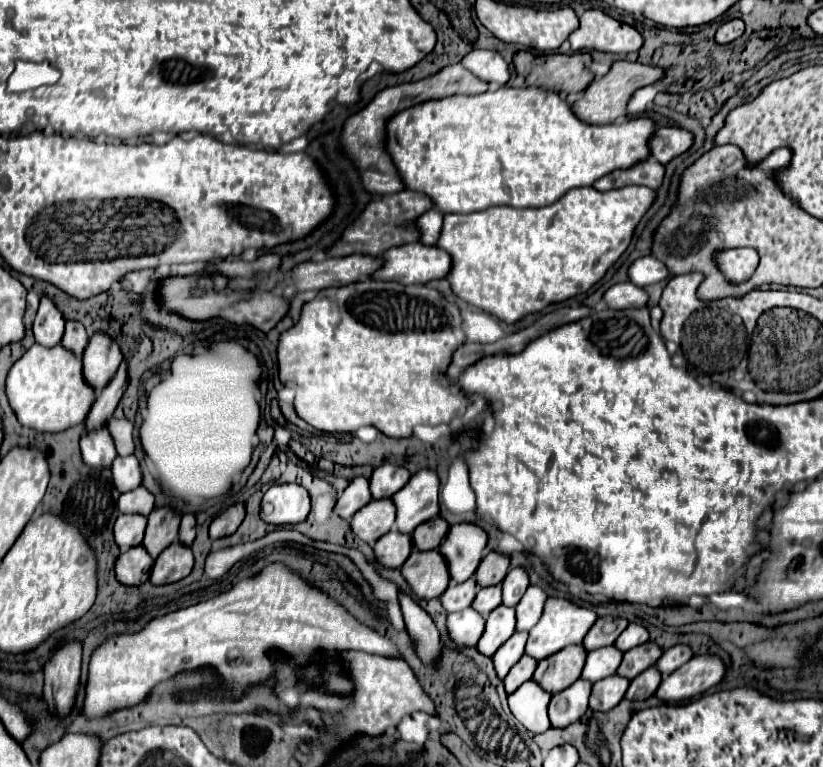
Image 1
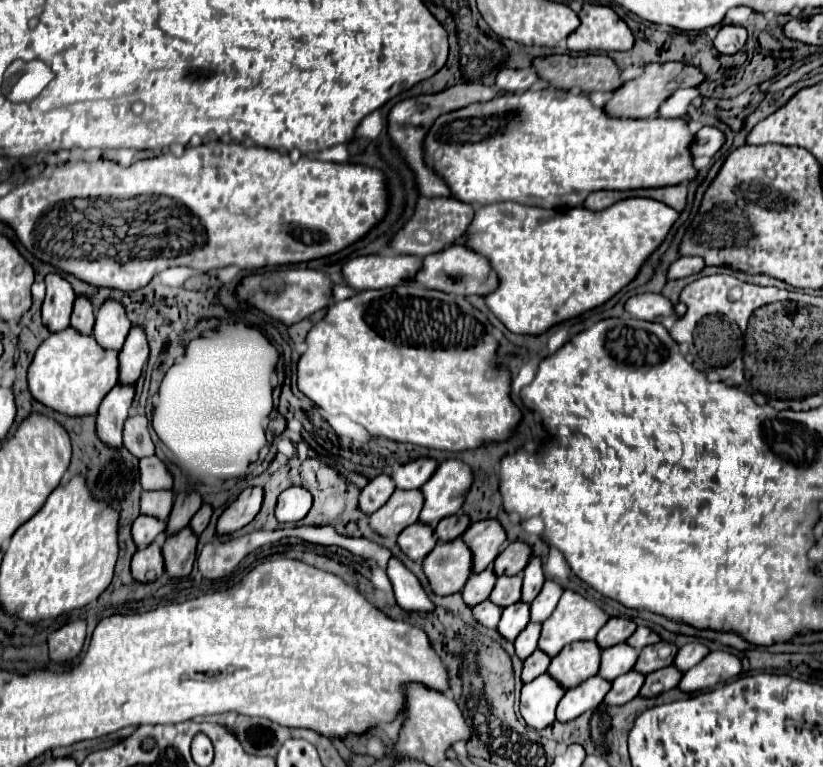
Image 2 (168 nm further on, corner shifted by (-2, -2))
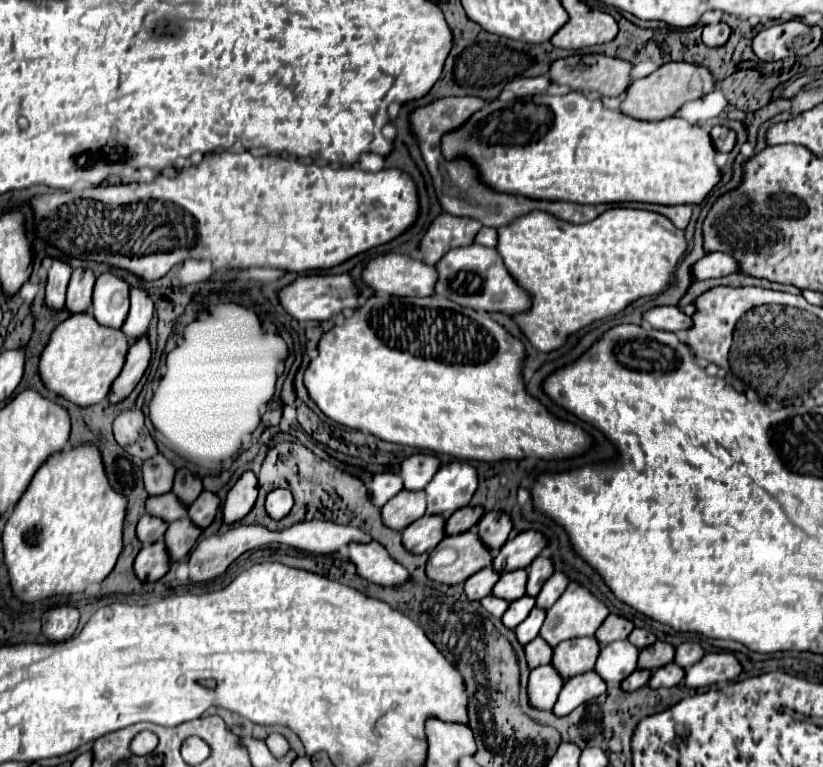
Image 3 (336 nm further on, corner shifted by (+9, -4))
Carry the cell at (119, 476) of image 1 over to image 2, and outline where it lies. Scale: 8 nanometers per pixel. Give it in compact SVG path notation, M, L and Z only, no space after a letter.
M157 456L141 458L139 472L141 472L141 486L145 490L171 490L173 488L171 472L167 470L165 462Z

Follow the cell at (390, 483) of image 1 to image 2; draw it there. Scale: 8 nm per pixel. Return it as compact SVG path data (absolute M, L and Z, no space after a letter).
M419 458L405 466L399 466L393 472L393 480L395 480L397 488L403 488L403 490L421 488L433 476L437 466L439 466L439 462L435 458Z

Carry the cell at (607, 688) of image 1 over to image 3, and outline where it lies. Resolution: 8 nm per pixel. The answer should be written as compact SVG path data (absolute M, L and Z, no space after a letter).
M634 670L626 680L622 680L620 688L622 688L624 692L634 692L634 690L646 686L648 680L650 680L650 672L646 672L646 670Z

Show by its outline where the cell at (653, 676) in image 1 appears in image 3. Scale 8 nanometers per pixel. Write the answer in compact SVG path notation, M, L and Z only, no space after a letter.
M670 662L670 664L652 672L652 676L648 680L648 686L654 688L654 690L656 688L672 688L672 686L680 684L682 678L684 678L684 670L680 666L676 666L674 662Z

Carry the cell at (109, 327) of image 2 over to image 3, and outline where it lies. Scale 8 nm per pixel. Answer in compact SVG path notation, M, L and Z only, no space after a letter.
M106 272L96 280L94 286L94 296L92 296L92 308L94 308L94 318L98 324L106 328L120 328L126 320L128 314L128 284L116 274L116 272Z

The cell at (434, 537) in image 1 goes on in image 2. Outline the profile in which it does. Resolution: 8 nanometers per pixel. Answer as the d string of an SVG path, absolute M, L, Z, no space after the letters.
M453 514L453 516L447 516L443 518L437 528L435 528L435 534L439 536L439 540L453 540L453 538L459 538L471 524L471 518L467 514Z

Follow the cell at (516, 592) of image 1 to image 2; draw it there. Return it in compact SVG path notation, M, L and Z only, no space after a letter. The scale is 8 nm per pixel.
M533 556L531 562L527 564L527 568L523 570L523 602L533 602L535 596L539 594L541 586L545 582L545 574L543 574L543 562L539 556Z

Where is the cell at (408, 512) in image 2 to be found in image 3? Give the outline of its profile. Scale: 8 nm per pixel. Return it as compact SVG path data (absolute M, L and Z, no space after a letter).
M402 490L386 506L382 506L382 524L390 530L404 530L414 520L422 518L426 512L426 494Z

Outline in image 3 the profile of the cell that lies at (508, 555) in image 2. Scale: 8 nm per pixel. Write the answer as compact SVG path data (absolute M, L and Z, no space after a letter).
M534 530L520 532L496 552L496 556L492 560L492 568L498 574L526 568L530 564L530 560L534 560L542 552L544 546L546 546L546 540L540 532L534 532Z

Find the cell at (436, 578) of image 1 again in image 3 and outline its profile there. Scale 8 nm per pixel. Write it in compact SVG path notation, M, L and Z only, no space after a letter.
M466 530L458 536L446 536L440 542L440 548L448 546L454 548L458 552L458 560L450 566L444 568L426 568L426 576L434 582L440 584L462 584L464 580L468 580L468 576L476 574L478 570L482 570L484 566L492 564L492 556L490 552L484 548L484 544L478 540L478 534L472 530Z

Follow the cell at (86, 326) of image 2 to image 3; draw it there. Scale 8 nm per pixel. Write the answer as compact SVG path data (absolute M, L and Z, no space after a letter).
M74 270L68 292L66 292L66 310L70 314L86 314L88 306L92 304L92 288L94 288L94 274L92 270Z

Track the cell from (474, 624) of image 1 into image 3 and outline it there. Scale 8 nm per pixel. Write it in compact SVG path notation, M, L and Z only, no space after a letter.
M486 596L480 600L482 608L486 608L488 614L492 614L494 618L500 618L504 614L504 610L508 608L508 602L502 600L502 598L496 598L496 596Z

